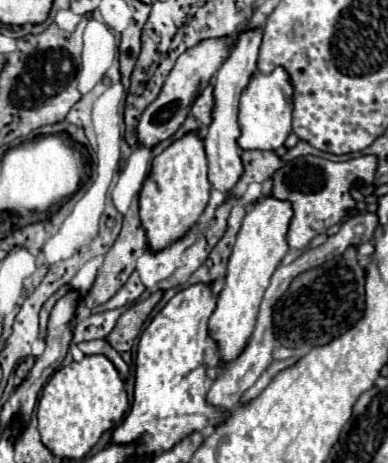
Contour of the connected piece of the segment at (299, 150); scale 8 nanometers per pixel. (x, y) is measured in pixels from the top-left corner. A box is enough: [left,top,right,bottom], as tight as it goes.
[282,140,348,162]

